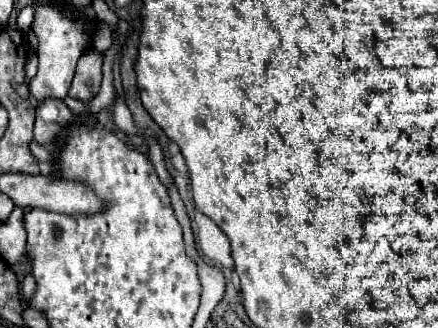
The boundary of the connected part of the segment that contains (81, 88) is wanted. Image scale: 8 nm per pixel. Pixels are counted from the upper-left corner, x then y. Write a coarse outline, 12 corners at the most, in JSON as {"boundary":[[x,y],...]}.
{"boundary":[[99,51],[77,63],[69,97],[91,101],[101,87]]}

